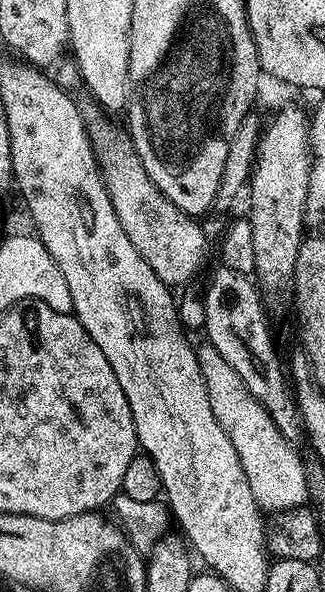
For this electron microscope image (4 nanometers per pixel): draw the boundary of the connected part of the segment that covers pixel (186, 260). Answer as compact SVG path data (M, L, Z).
M90 113L87 118L89 139L97 157L97 166L101 169L101 178L111 196L115 216L119 216L119 224L123 224L123 232L131 236L131 244L135 244L139 256L151 264L155 276L159 276L165 286L188 287L188 282L204 268L205 257L209 254L209 242L197 223L200 221L175 208L175 204L159 192L147 168L143 168L128 133L122 127L120 130L115 123L108 122L104 113L96 113Z

